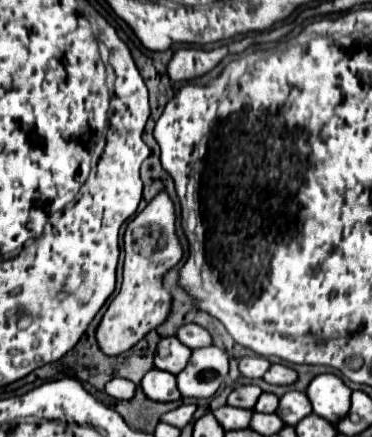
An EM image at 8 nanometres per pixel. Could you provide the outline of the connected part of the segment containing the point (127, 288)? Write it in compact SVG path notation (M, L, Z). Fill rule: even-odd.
M165 192L157 194L145 210L141 210L125 230L125 268L119 294L107 306L97 328L97 342L103 352L117 356L137 344L151 328L157 328L171 308L171 294L163 290L161 276L183 256L175 236L175 208Z

